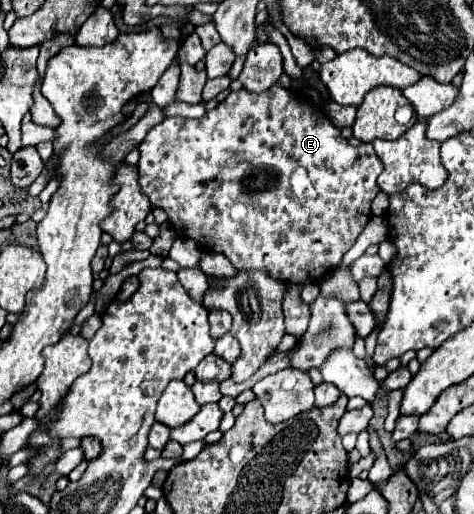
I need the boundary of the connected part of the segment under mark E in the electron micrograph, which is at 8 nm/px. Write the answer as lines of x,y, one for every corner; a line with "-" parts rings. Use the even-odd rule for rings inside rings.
274,84
270,90
266,90
262,94
254,94
248,90
232,92
224,102
220,102
218,108
208,110
198,120
182,118
182,116
164,118
164,122
154,126
146,134
146,138
140,142
138,150
140,150
140,162
138,162
140,188
150,198
154,208
162,208
168,214
170,224
178,236
198,242
204,250
224,254
236,270
254,270
254,268
266,270
272,278
278,278
286,284
318,282
324,274
328,274
330,270
334,270
340,264
342,256
352,248
352,244
356,242
356,238
360,236
360,232
364,230
364,226
368,224
368,220
372,216
370,204
372,204
374,196
380,192
380,188
376,186
376,178
384,170
372,144
362,144
358,148
352,146
348,140
342,138
340,130
330,122
328,116
326,118
320,116
320,112
316,110
316,106
312,102
304,100
302,96
296,96
294,92
282,88
280,84

